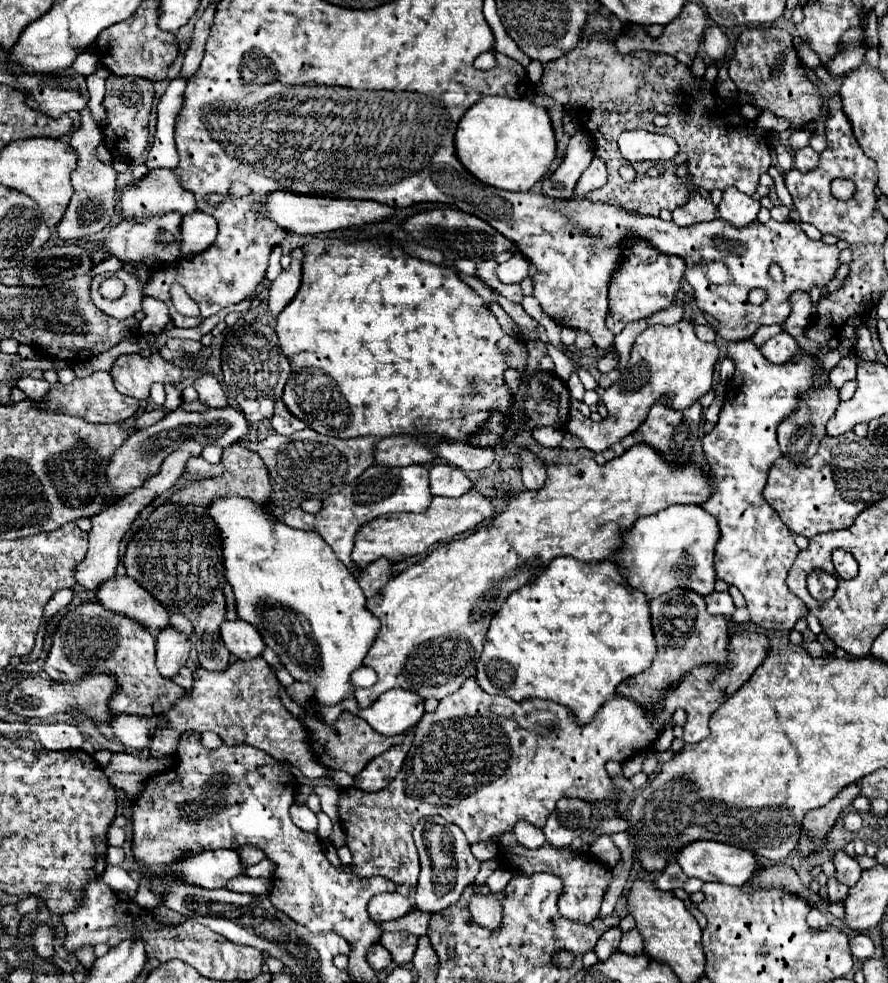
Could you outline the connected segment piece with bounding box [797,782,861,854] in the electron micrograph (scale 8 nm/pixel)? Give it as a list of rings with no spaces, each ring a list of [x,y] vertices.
[[[853,782],[853,784],[845,786],[829,804],[825,804],[823,808],[811,810],[803,820],[801,838],[799,838],[799,846],[797,846],[799,852],[803,852],[803,854],[819,852],[821,844],[825,840],[823,836],[831,830],[835,820],[855,800],[855,796],[859,792],[861,792],[861,782]]]

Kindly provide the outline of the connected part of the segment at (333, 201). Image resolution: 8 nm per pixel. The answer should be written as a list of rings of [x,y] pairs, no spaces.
[[[275,190],[271,192],[265,202],[259,204],[259,214],[273,220],[287,232],[295,234],[319,234],[319,232],[331,232],[339,228],[351,228],[361,226],[367,222],[377,222],[393,214],[393,208],[379,202],[369,200],[345,200],[345,198],[325,198],[325,196],[301,196],[295,192]]]

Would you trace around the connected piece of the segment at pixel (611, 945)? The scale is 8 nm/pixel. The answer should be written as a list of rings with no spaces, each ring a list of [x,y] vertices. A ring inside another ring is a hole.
[[[609,928],[609,932],[605,932],[605,936],[601,936],[601,940],[597,942],[597,956],[599,960],[607,960],[613,952],[617,952],[617,944],[621,940],[621,930],[619,928]]]

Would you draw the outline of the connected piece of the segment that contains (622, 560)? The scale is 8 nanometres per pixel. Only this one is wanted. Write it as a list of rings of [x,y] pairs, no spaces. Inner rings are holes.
[[[673,504],[657,514],[639,518],[625,534],[625,550],[617,552],[613,560],[621,566],[629,584],[643,590],[647,600],[669,592],[677,586],[695,590],[697,594],[711,594],[715,584],[715,546],[721,532],[717,520],[697,504]]]

